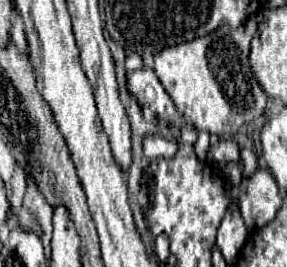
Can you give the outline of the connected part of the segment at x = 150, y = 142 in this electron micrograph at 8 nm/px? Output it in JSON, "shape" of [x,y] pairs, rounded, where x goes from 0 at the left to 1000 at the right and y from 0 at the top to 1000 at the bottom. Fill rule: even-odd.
{"shape":[[[516,506],[502,513],[502,588],[509,596],[557,596],[557,588],[599,588],[613,573],[613,536],[585,528],[557,506]]]}

